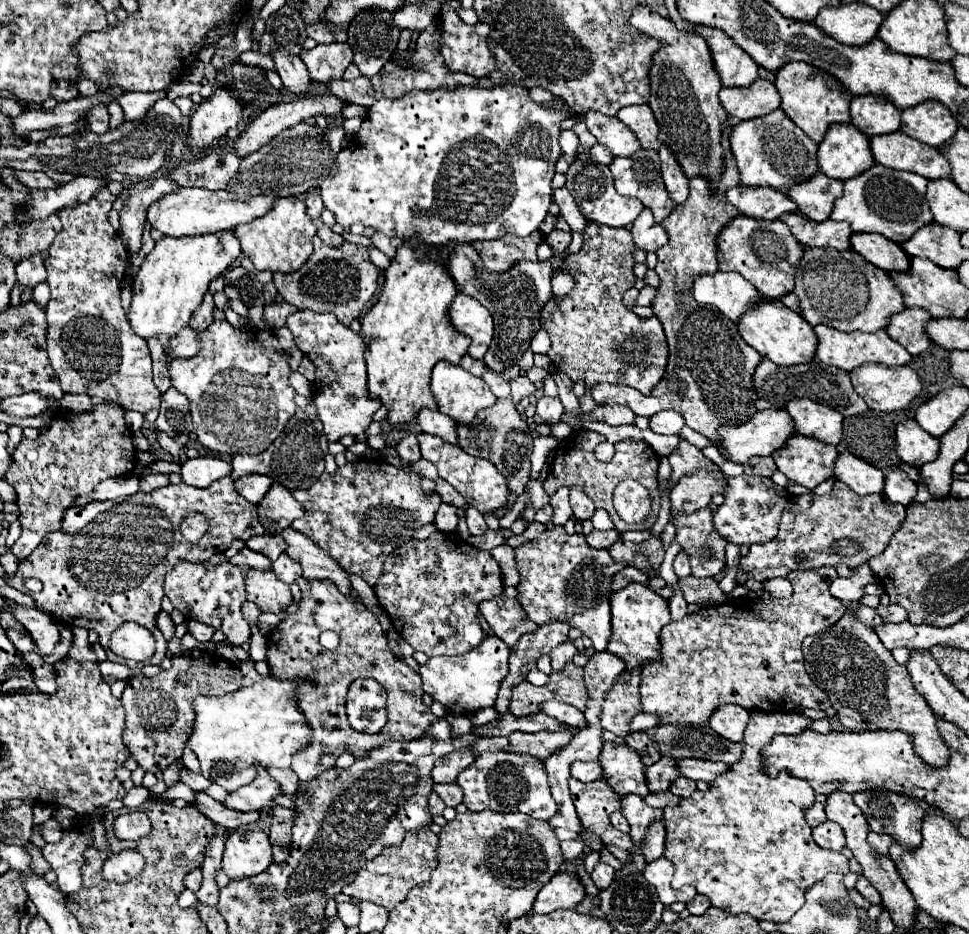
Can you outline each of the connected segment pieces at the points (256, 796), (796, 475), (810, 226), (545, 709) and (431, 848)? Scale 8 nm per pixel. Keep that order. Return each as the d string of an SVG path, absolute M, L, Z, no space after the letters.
M259 767L255 781L231 793L223 803L235 811L271 813L271 809L277 805L275 797L279 795L283 795L281 785L267 773L265 767Z
M795 435L771 457L777 463L777 469L793 483L799 483L807 489L815 489L819 483L833 477L835 459L839 457L835 445L823 445L823 441Z
M789 213L783 221L791 227L791 233L803 247L833 247L837 251L847 251L851 247L851 227L845 221L839 223L827 219L823 223L815 223L799 213Z
M547 701L547 703L543 703L541 705L541 713L551 715L557 721L561 721L563 725L577 727L577 729L581 729L587 723L585 717L583 717L583 713L577 707L567 705L567 703L559 703L559 701Z
M421 829L417 835L405 837L403 845L399 845L397 849L383 849L383 853L379 857L369 861L357 873L357 879L351 885L347 885L347 889L343 889L343 893L349 897L355 897L355 899L371 901L371 903L381 905L387 911L391 911L397 903L405 901L407 893L415 885L429 881L429 873L435 867L435 849L437 849L437 835L431 829Z

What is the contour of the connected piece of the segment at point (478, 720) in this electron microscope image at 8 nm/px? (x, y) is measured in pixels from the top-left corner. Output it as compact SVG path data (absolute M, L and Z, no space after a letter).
M487 707L487 709L481 709L481 711L473 713L473 715L471 715L471 723L473 723L473 725L483 725L483 723L493 721L493 719L497 719L497 717L499 717L499 711L497 711L495 707Z

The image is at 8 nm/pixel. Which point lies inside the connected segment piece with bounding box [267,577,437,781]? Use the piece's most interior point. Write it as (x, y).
(294, 651)

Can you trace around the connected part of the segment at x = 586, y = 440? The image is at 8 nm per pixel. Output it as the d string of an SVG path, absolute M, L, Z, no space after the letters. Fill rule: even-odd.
M595 431L575 433L575 435L571 437L571 443L567 443L567 439L561 441L559 447L557 447L557 451L555 451L553 465L551 465L551 469L549 469L549 473L547 473L545 481L543 481L543 487L547 489L549 495L555 495L555 491L557 491L559 487L583 485L583 487L585 487L585 493L591 497L591 501L593 501L597 507L605 509L605 511L611 515L611 519L613 519L613 523L615 523L615 529L617 529L619 533L651 528L657 519L657 511L659 509L659 489L657 489L657 467L659 467L659 461L657 461L655 451L653 451L647 443L643 443L643 441L641 441L641 443L637 443L637 441L625 441L625 443L619 443L619 445L617 445L617 453L613 455L613 461L603 463L603 461L599 461L599 459L595 457L595 447L597 447L601 441L605 441L605 437L599 435L599 433L595 433ZM623 479L635 479L635 481L643 483L643 487L649 489L651 499L653 499L655 506L645 523L631 525L625 523L625 521L621 521L621 517L615 513L611 495L613 495L613 489L617 487L617 483L623 481Z

